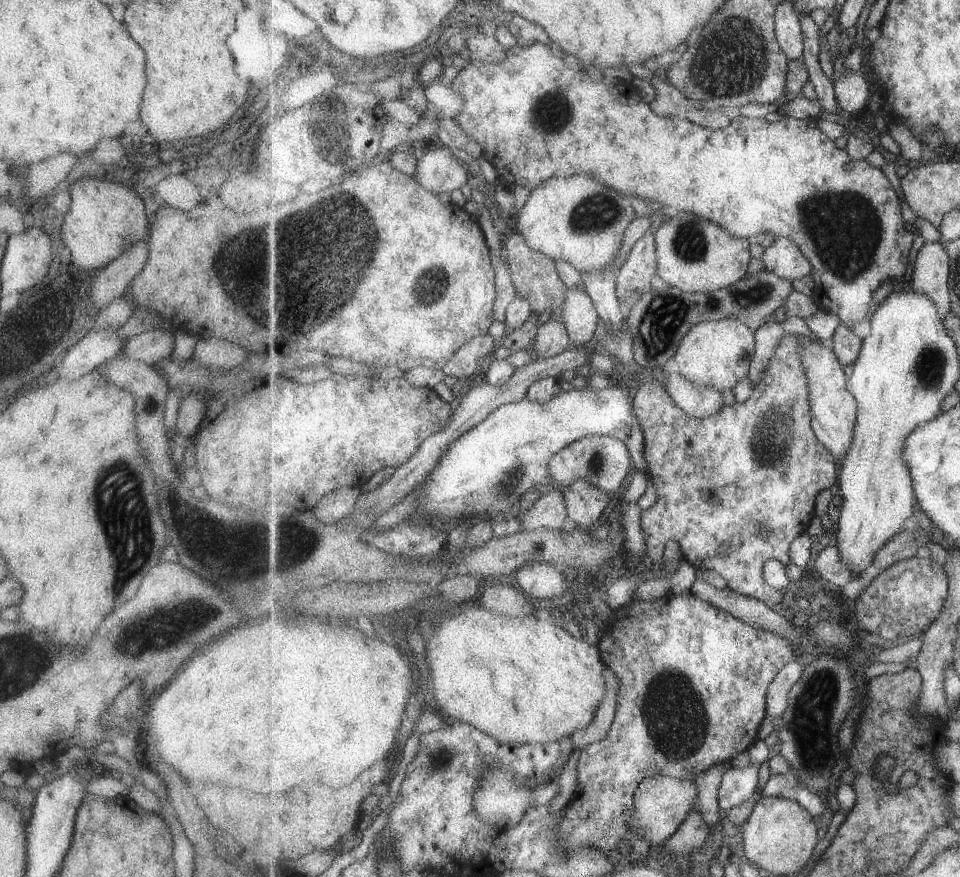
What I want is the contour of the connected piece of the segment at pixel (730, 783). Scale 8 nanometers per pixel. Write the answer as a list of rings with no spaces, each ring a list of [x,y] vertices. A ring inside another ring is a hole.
[[[750,762],[745,768],[731,767],[727,770],[718,789],[718,802],[722,814],[733,806],[739,806],[745,800],[749,800],[759,786],[757,782],[759,782],[759,770]]]

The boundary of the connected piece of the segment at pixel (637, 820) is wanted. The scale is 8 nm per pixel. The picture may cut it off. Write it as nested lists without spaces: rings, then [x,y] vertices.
[[[671,775],[652,776],[643,780],[635,795],[636,809],[632,816],[632,831],[646,838],[655,851],[673,836],[697,805],[699,790],[695,781]]]

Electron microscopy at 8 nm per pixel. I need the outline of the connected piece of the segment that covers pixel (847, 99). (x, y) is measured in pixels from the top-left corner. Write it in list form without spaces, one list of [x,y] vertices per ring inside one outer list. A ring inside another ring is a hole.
[[[859,70],[854,74],[841,74],[834,85],[841,110],[851,116],[869,102],[869,84]]]

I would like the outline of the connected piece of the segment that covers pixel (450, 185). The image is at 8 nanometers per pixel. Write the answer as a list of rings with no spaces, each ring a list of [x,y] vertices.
[[[434,143],[418,157],[418,167],[413,177],[439,197],[467,184],[468,174],[469,168],[463,164],[463,155],[455,155],[449,147]]]

